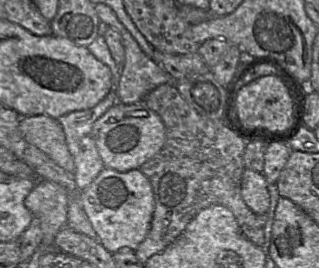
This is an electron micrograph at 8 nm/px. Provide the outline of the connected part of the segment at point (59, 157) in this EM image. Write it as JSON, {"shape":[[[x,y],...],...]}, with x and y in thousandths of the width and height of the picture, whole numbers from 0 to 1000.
{"shape":[[[147,429],[63,440],[60,481],[75,519],[113,545],[216,649],[232,646],[232,586],[213,556],[188,455]]]}

